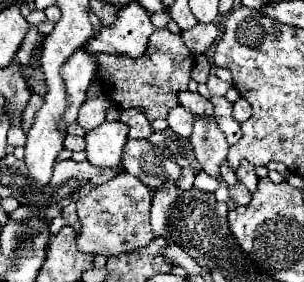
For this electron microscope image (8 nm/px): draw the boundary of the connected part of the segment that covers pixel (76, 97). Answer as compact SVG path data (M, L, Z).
M85 48L77 50L63 66L61 66L61 78L65 82L67 88L67 110L63 112L57 128L61 128L61 132L67 130L67 126L71 126L77 120L77 112L79 106L85 102L87 98L87 88L91 84L95 72L95 58L85 52Z

